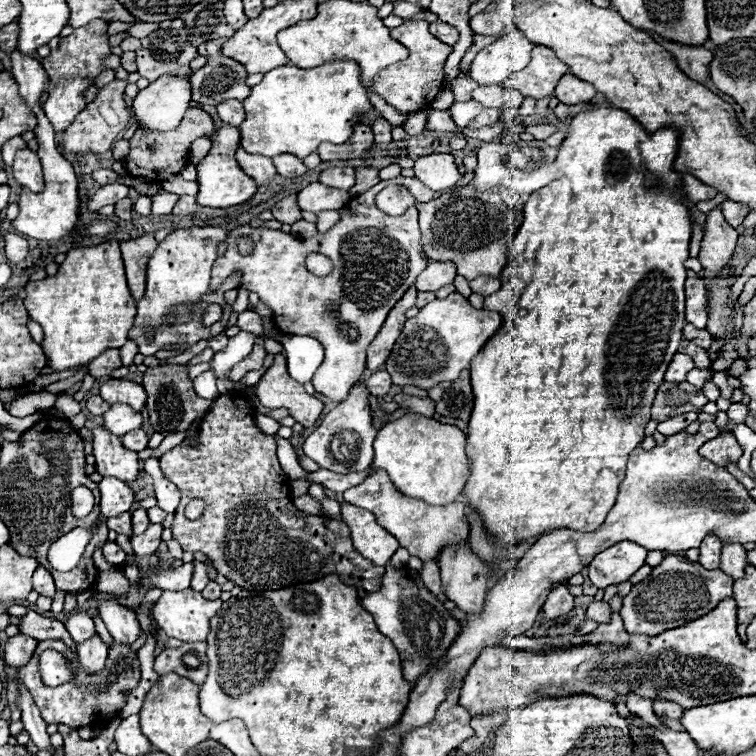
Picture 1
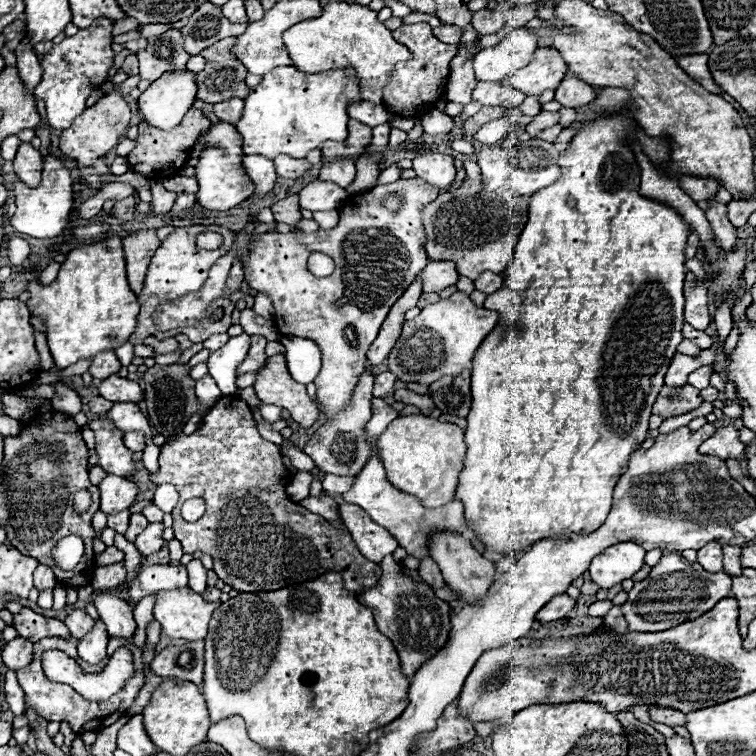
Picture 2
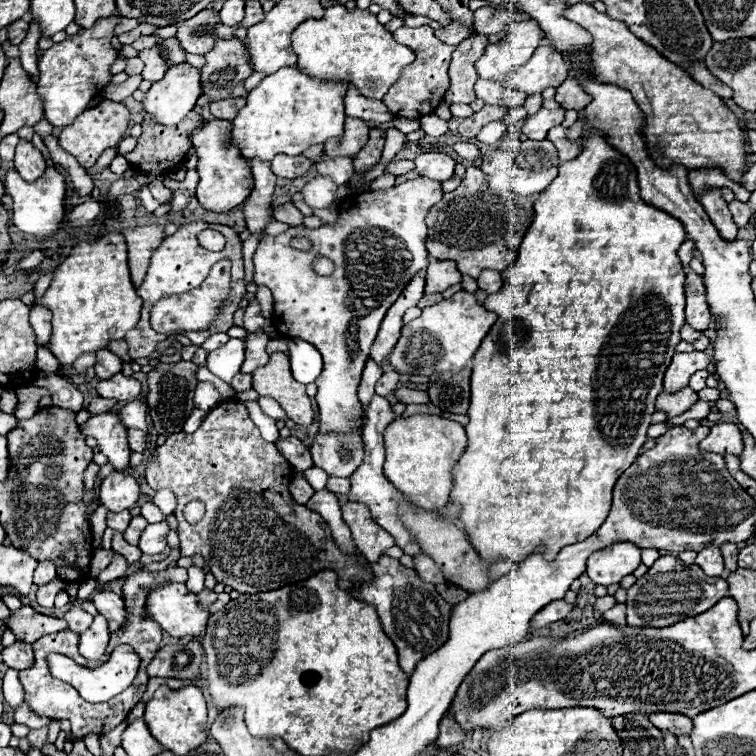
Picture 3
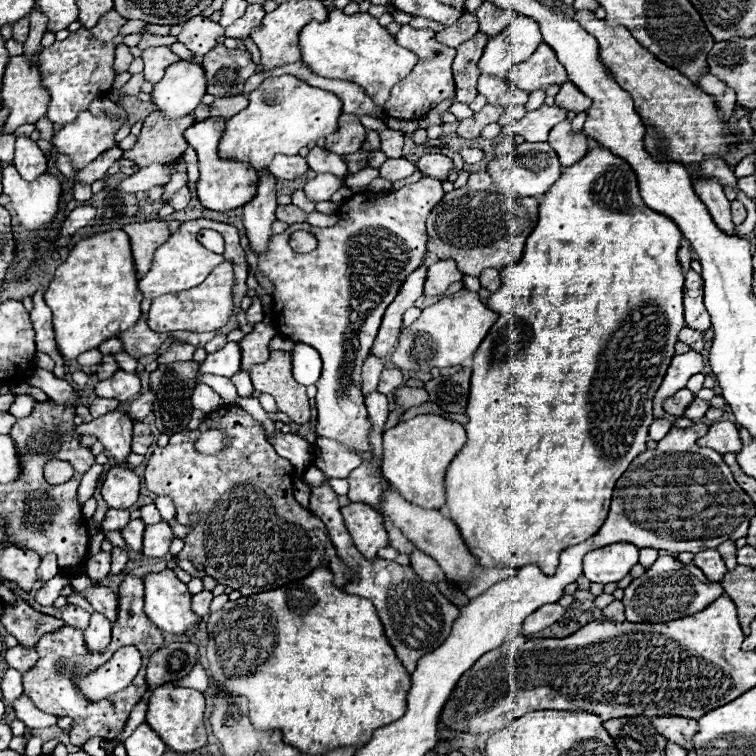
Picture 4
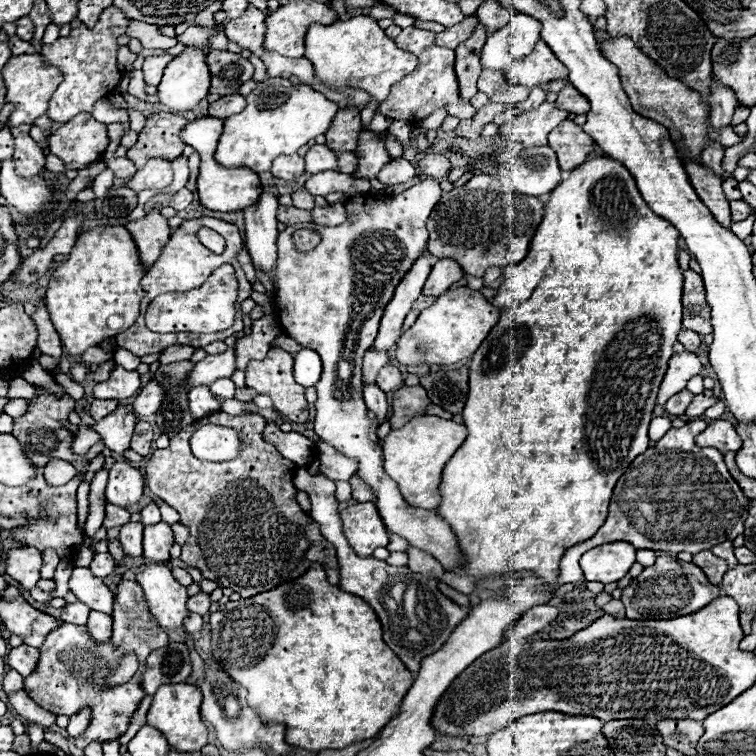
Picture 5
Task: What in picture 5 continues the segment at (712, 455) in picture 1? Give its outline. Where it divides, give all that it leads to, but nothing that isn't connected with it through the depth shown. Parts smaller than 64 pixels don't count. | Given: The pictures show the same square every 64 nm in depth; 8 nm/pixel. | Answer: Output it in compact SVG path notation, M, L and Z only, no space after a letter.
M728 420L710 422L708 428L700 436L696 436L696 444L716 448L722 454L724 452L738 452L742 448L742 440Z

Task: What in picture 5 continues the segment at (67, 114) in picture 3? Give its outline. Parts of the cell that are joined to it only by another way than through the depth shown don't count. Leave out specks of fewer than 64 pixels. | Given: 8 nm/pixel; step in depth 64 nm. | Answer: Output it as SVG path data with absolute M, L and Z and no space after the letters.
M110 6L100 14L100 20L94 28L72 28L66 38L58 38L54 44L42 44L40 54L48 60L54 62L54 66L60 68L64 74L62 84L56 88L50 106L48 106L48 116L54 122L68 122L80 112L92 112L94 104L114 92L118 86L122 72L116 66L116 54L118 54L118 36L126 34L130 20L116 8Z

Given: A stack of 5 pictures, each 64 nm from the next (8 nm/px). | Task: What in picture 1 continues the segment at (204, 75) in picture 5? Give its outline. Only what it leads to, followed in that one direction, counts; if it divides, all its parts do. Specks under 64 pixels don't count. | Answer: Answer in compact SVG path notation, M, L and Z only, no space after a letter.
M160 76L160 80L140 90L132 108L142 128L168 132L182 122L190 100L192 84L188 76Z

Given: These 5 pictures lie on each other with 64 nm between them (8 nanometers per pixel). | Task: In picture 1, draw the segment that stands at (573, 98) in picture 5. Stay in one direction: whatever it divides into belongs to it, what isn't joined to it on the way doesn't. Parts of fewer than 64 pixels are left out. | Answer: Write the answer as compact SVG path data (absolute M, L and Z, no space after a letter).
M564 74L560 78L560 84L556 86L556 92L554 96L566 104L566 106L574 106L574 104L580 104L580 102L588 102L596 96L596 90L592 84L572 76L572 74Z

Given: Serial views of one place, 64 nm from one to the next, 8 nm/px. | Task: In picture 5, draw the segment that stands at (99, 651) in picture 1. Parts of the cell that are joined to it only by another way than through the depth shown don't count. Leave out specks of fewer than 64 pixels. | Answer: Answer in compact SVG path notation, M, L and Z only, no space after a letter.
M90 610L88 630L90 630L90 634L92 634L94 640L98 640L98 642L108 640L108 636L112 634L112 616L104 614L104 612Z

